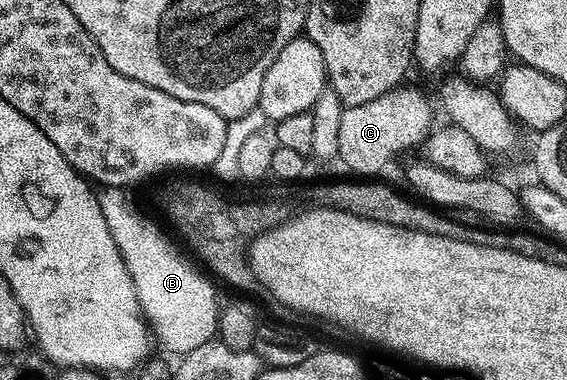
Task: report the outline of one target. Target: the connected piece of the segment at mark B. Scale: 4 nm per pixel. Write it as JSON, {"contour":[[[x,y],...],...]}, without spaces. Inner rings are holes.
{"contour":[[[109,187],[95,193],[96,202],[102,212],[102,218],[106,220],[106,227],[110,232],[110,238],[114,240],[114,246],[118,248],[124,259],[124,265],[136,291],[140,311],[147,327],[150,329],[151,335],[155,339],[157,336],[172,352],[178,352],[178,354],[188,353],[197,349],[204,342],[210,342],[217,335],[220,309],[222,307],[221,301],[216,301],[217,285],[179,247],[176,249],[168,241],[167,234],[150,217],[143,216],[136,209],[135,202],[126,193],[127,191],[124,188]]]}

